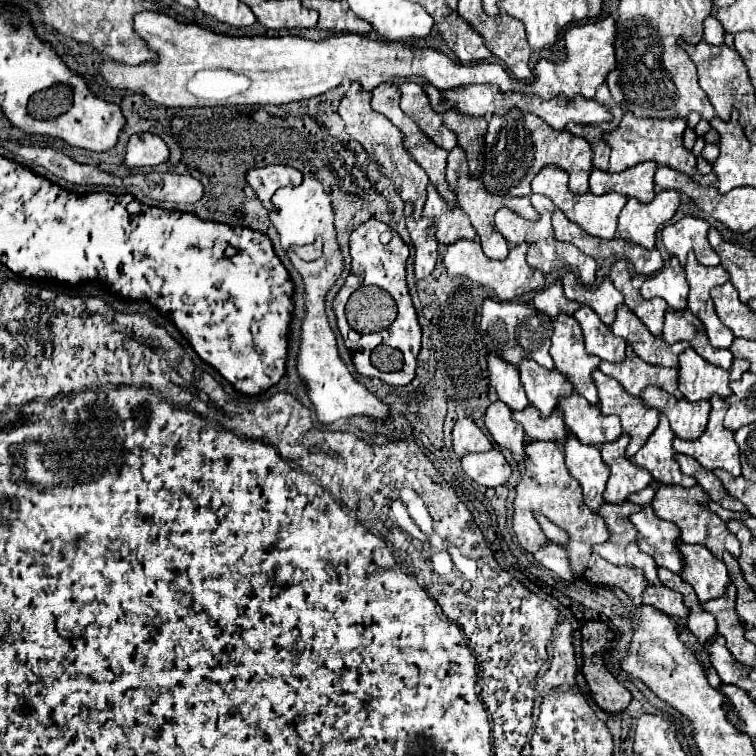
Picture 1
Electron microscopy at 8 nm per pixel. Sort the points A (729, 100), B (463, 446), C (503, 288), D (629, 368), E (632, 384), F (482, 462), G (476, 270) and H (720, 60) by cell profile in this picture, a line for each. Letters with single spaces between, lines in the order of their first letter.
A H
B
C G
D E
F

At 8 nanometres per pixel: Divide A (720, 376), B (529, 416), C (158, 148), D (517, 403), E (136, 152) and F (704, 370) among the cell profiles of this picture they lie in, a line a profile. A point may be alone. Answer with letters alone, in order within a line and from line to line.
A F
B
C E
D

